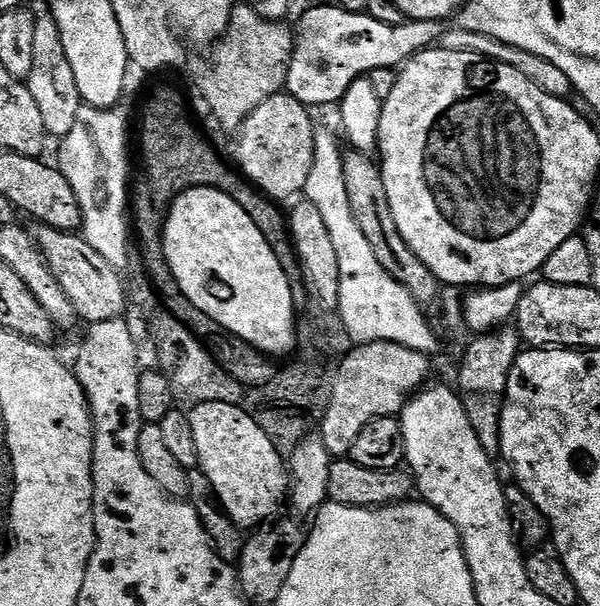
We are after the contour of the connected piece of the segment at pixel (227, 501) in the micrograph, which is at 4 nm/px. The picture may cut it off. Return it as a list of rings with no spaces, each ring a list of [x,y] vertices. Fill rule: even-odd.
[[[205,402],[190,409],[189,415],[197,442],[198,468],[213,482],[219,507],[243,530],[268,523],[289,496],[289,468],[284,457],[283,460],[279,457],[280,449],[269,442],[269,434],[265,434],[258,419],[237,406]]]

